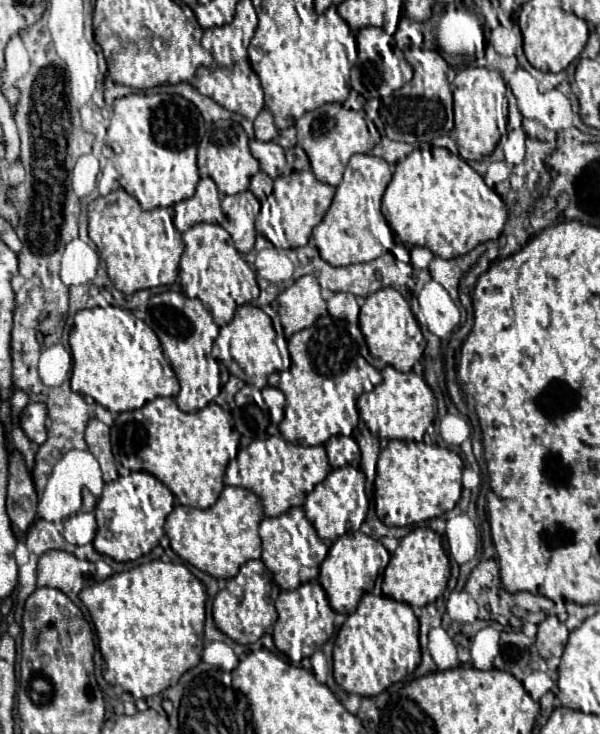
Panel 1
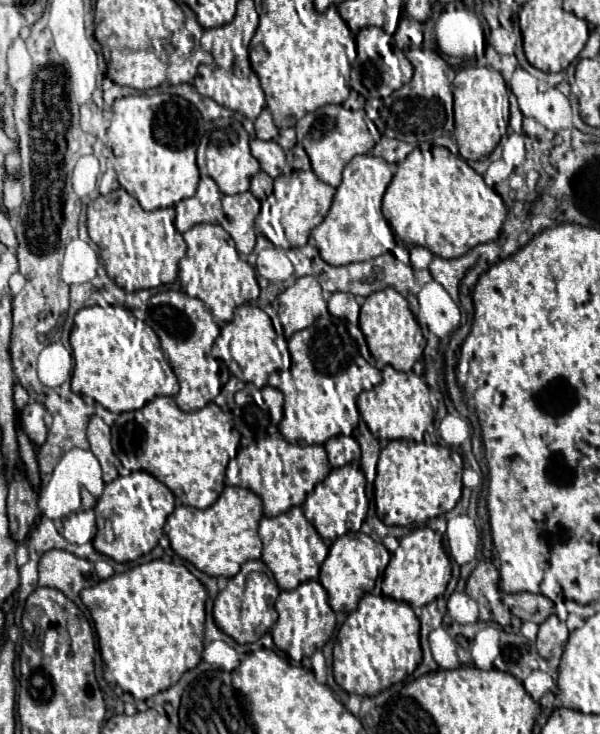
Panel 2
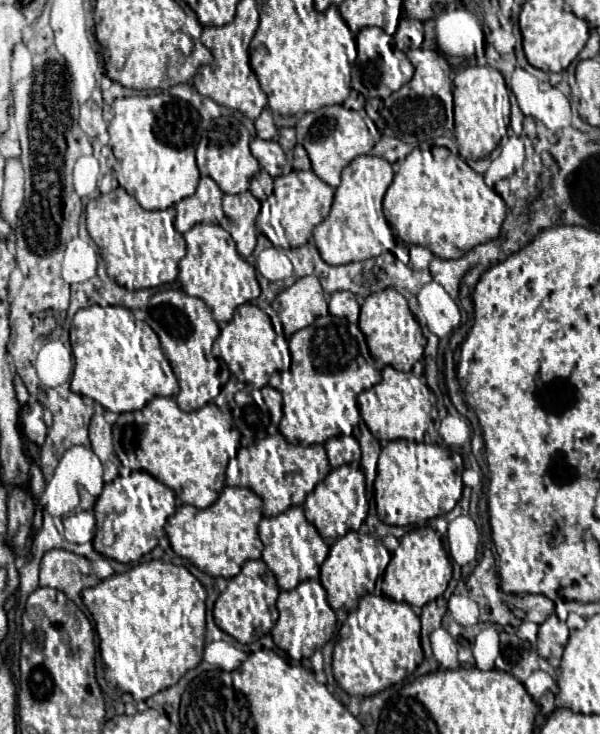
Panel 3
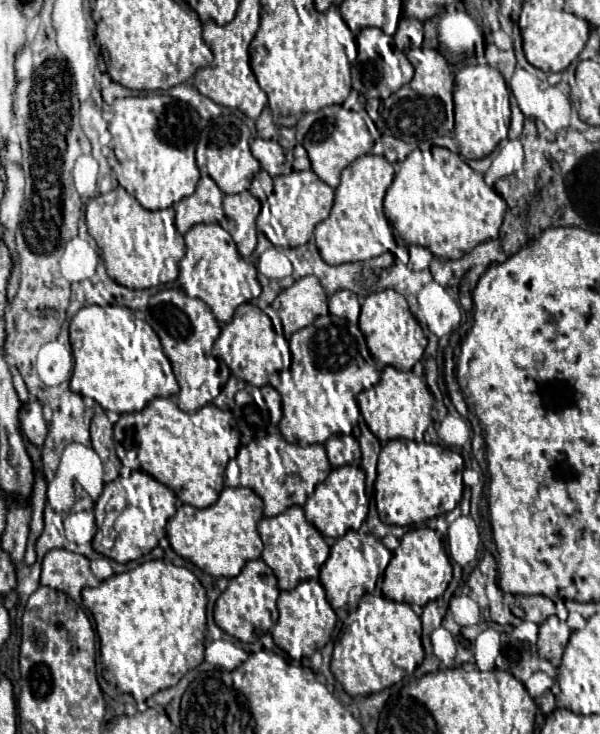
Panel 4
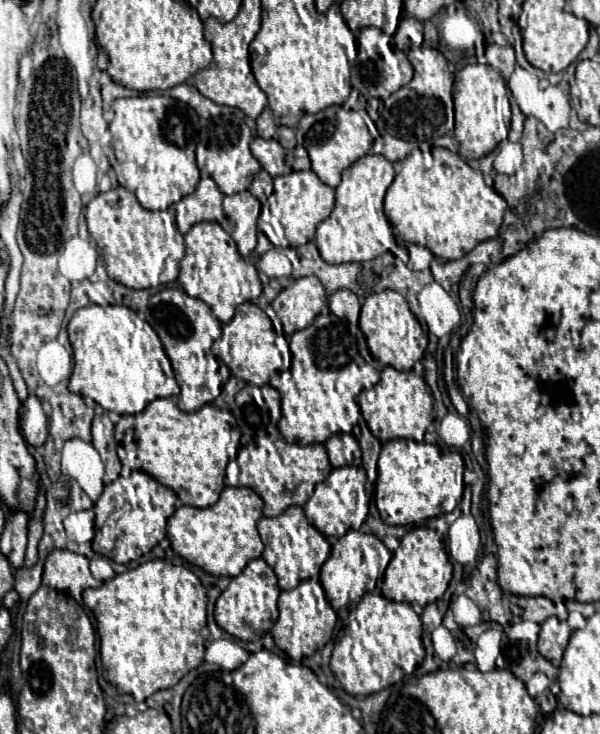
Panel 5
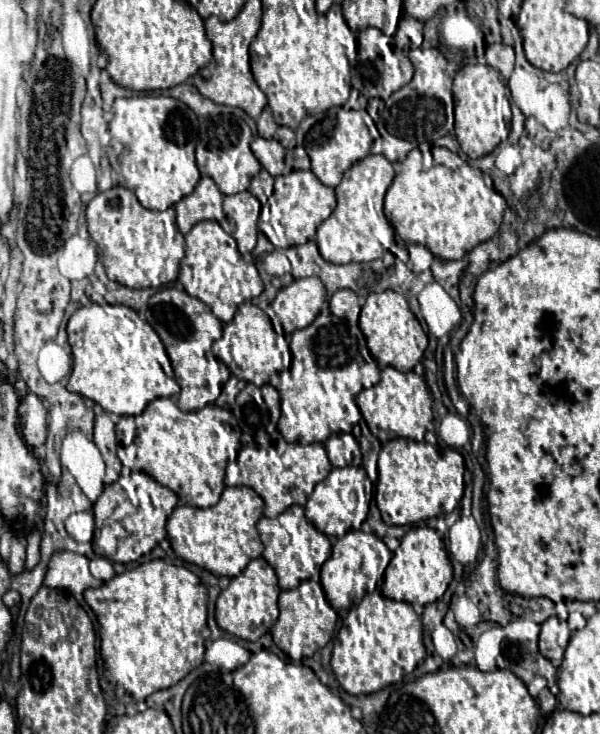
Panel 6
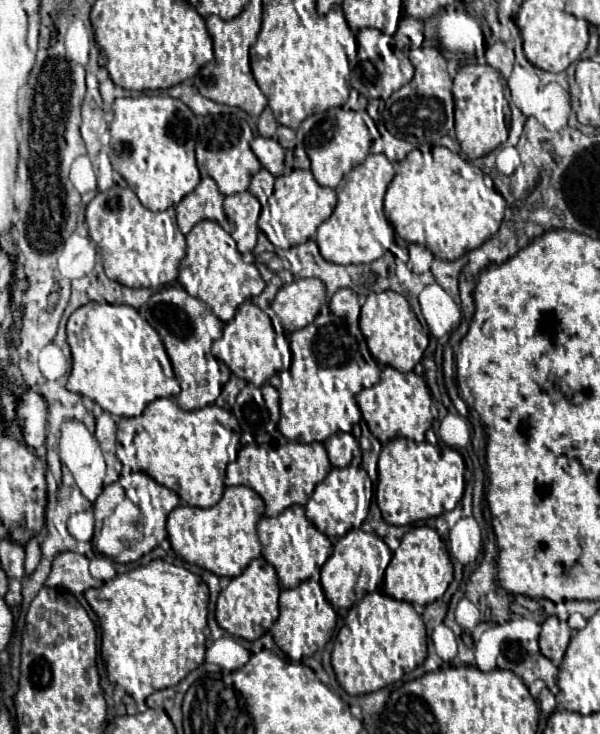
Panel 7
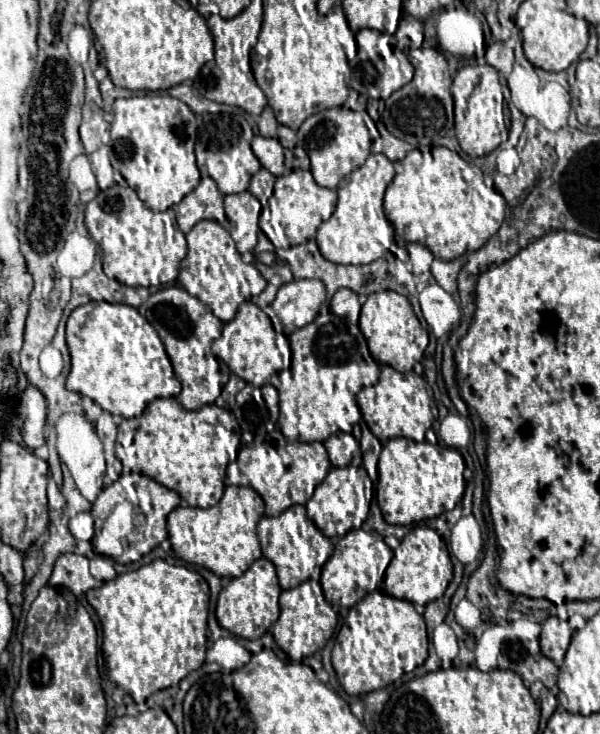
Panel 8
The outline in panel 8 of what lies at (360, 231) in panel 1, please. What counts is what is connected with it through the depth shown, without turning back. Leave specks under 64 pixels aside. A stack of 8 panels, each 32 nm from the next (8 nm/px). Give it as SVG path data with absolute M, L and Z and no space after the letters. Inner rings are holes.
M370 154L358 170L350 172L338 184L338 204L334 214L318 228L318 248L322 256L336 264L370 264L384 256L394 242L394 228L384 216L382 198L394 178L394 166L384 154Z

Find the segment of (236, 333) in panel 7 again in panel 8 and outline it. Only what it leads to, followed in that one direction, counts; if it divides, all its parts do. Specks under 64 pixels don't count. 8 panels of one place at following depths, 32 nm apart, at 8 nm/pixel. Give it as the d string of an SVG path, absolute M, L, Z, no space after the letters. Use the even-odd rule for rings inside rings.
M244 302L240 304L236 316L228 324L224 324L222 336L212 344L214 356L222 358L236 376L240 376L242 380L246 380L256 388L264 386L272 374L288 369L291 365L289 339L284 334L284 326L280 318L276 317L273 324L256 304Z

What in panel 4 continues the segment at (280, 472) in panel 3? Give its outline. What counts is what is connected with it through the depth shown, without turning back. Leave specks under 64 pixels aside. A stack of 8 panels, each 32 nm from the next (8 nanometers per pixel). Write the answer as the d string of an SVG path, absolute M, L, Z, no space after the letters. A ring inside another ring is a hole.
M268 434L242 446L225 470L225 486L252 488L264 500L264 516L278 516L290 506L302 506L332 470L322 444L288 444L280 434Z

